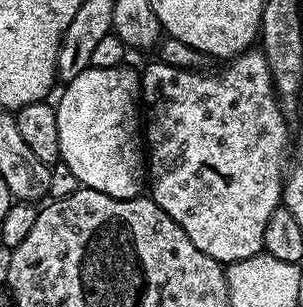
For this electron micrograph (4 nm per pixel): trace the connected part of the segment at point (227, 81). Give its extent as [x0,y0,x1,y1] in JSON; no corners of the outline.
[141,50,287,266]

